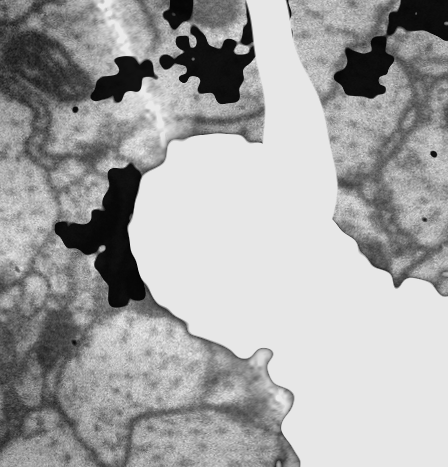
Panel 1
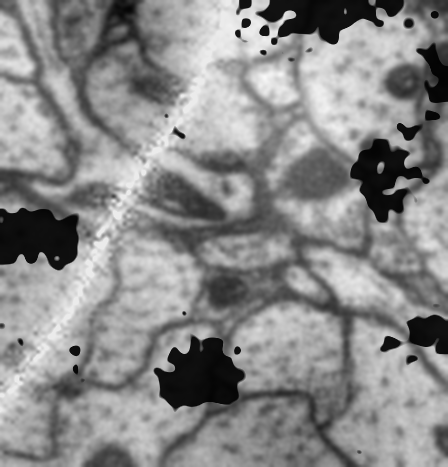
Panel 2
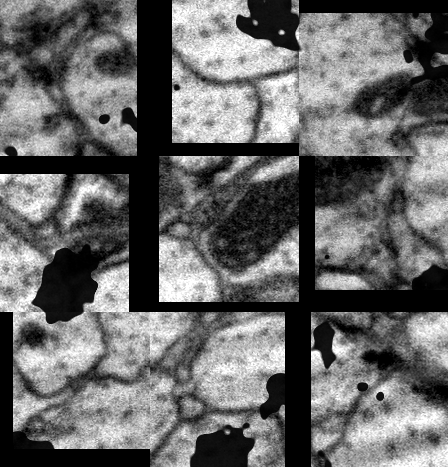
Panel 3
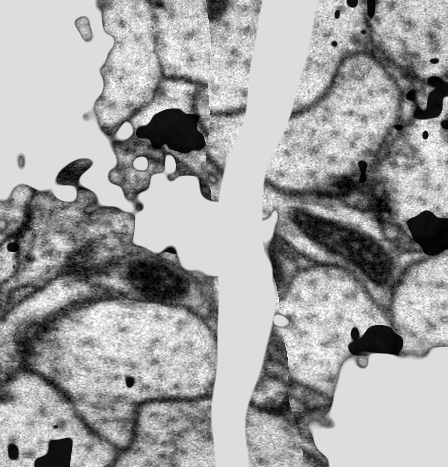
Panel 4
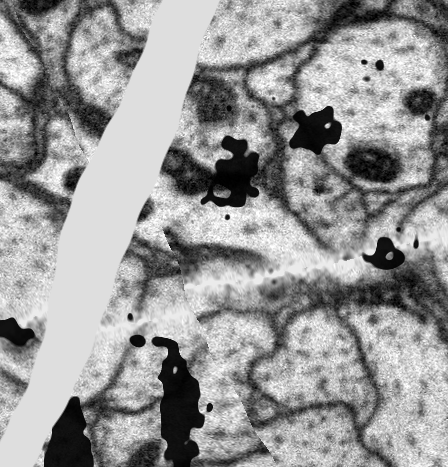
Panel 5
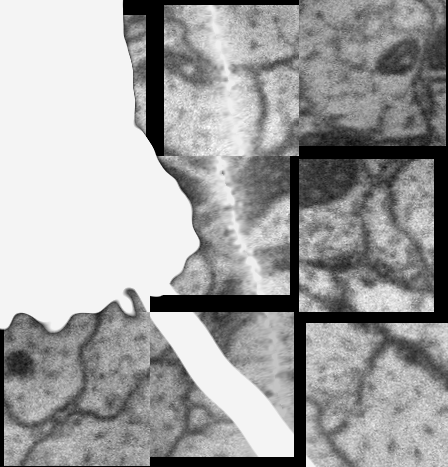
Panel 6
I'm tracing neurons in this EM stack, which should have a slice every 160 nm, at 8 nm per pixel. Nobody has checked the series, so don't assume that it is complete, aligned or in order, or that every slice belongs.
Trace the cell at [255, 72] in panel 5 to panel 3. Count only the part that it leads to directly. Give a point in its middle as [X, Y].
[287, 110]

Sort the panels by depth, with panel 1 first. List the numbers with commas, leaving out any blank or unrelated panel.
1, 4, 3, 6, 2, 5

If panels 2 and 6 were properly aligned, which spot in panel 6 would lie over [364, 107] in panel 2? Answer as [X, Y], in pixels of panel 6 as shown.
[366, 88]

